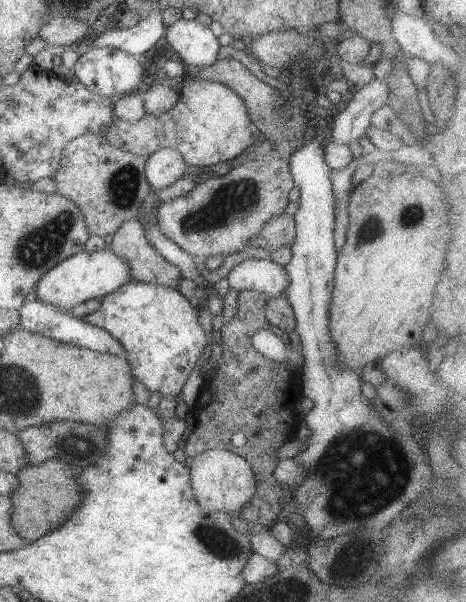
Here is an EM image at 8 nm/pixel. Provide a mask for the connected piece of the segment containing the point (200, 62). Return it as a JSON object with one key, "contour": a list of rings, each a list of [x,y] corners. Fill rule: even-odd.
{"contour":[[[180,17],[166,29],[167,44],[192,71],[208,67],[217,60],[220,46],[209,27],[204,27],[194,19],[187,21]]]}

